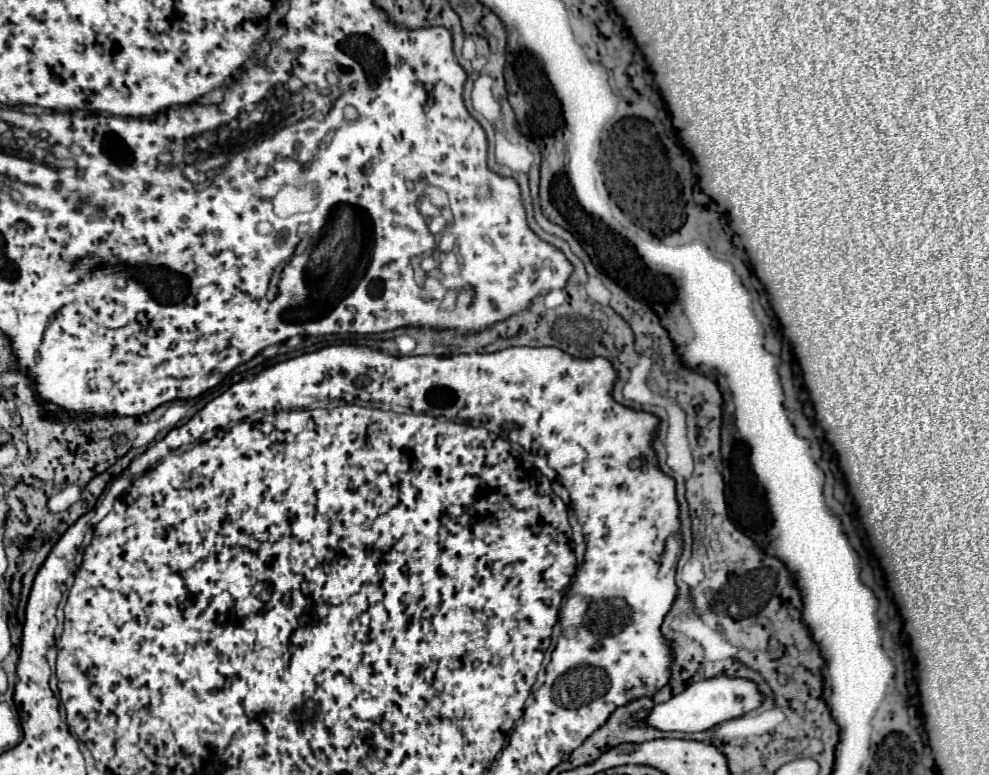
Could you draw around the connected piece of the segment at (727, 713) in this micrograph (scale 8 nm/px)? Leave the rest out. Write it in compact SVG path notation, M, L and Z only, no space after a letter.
M716 676L710 680L694 682L684 692L676 694L668 702L654 704L650 714L644 718L644 724L656 730L678 730L678 732L702 732L708 728L714 728L720 722L738 718L754 708L758 708L762 702L762 696L754 682L744 678L726 678Z

